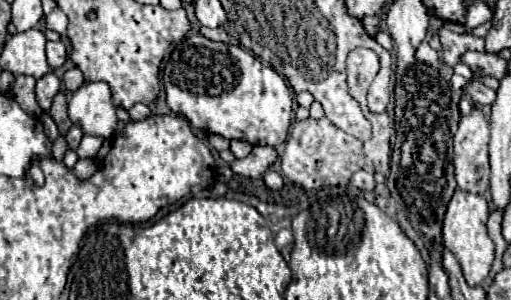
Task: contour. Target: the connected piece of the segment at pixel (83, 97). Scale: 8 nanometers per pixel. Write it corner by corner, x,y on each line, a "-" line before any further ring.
88,82
72,92
68,100
68,116
84,134
110,138
116,130
118,118
106,82

